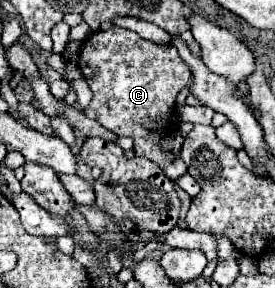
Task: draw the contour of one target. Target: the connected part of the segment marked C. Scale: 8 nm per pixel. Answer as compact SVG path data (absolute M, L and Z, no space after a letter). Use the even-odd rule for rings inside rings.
M122 27L90 33L82 43L78 67L92 89L92 101L84 115L98 121L116 135L134 139L134 153L160 165L172 181L178 181L186 167L180 159L168 161L168 155L158 147L158 141L174 133L170 115L176 109L176 95L188 85L190 71L180 59L174 45L156 45L142 39L138 33Z

